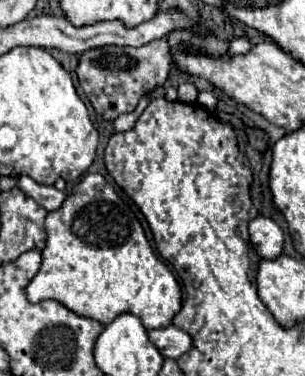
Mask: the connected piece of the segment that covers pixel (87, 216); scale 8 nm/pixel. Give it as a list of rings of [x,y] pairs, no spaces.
[[[89,173],[85,175],[79,185],[75,187],[75,191],[67,197],[67,201],[61,205],[59,211],[53,211],[47,215],[47,221],[45,221],[45,229],[47,229],[47,247],[43,249],[43,263],[41,263],[41,269],[39,273],[33,277],[33,281],[29,283],[27,287],[27,299],[31,303],[39,303],[43,299],[55,299],[59,303],[63,303],[67,309],[71,309],[73,313],[81,315],[81,317],[89,317],[93,321],[99,321],[101,325],[113,321],[117,315],[121,313],[131,313],[131,315],[137,315],[141,319],[141,323],[145,325],[145,329],[159,329],[159,327],[167,327],[171,323],[171,319],[175,317],[175,313],[181,309],[181,287],[177,283],[177,279],[173,277],[173,273],[167,269],[167,265],[153,253],[151,249],[151,243],[147,241],[145,237],[145,231],[139,223],[139,219],[135,217],[135,213],[131,211],[131,207],[117,195],[117,191],[103,179],[103,175],[99,173]]]

